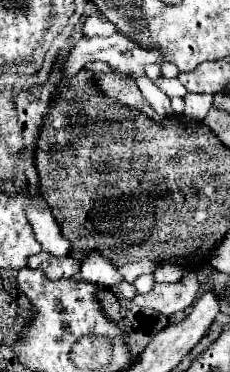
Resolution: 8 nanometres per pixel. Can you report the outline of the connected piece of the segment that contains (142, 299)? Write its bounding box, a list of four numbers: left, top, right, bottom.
[134,272,198,316]

